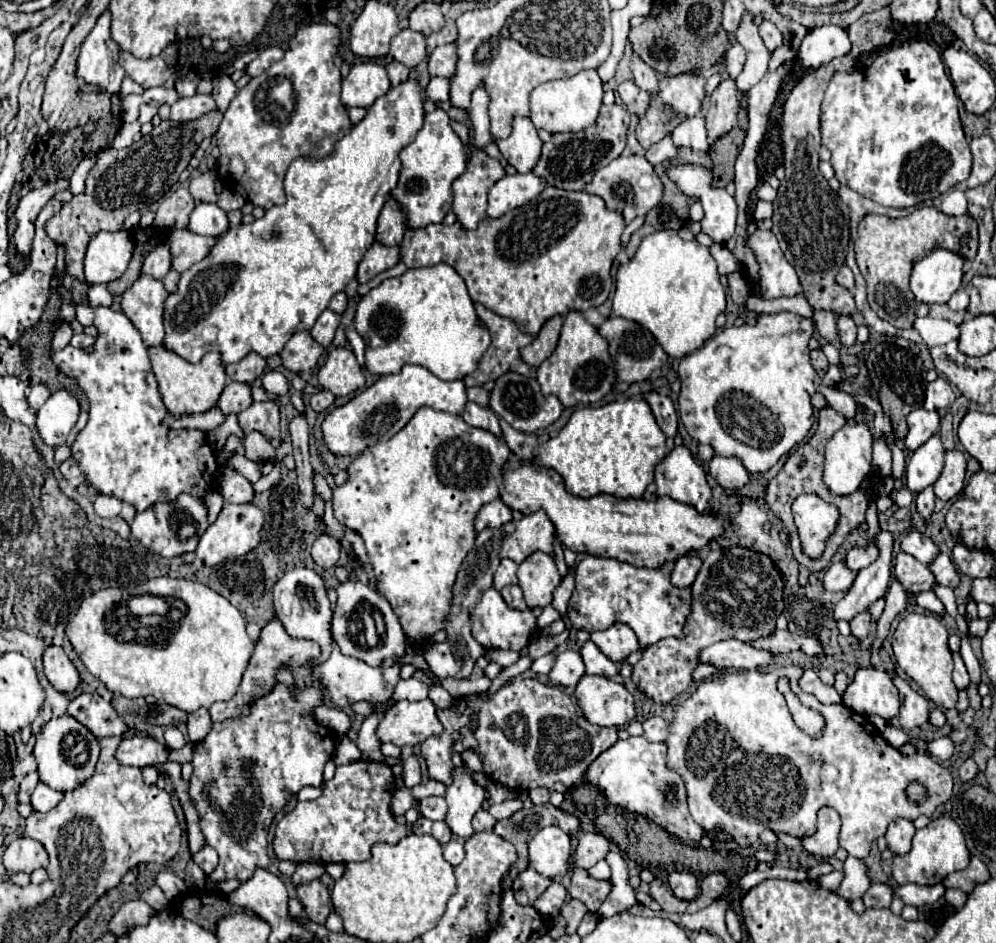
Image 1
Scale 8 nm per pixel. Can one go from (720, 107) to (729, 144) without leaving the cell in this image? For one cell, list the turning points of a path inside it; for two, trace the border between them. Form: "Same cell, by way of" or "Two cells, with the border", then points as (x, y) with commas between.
Two cells, with the border (710, 145), (714, 144), (720, 137), (726, 135), (726, 133), (729, 133), (732, 129), (734, 129), (734, 127), (737, 127), (739, 121)

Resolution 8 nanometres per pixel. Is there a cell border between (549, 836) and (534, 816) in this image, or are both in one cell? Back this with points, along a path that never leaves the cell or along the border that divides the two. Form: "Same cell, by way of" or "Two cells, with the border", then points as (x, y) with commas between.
Two cells, with the border (529, 863), (530, 841), (540, 829), (543, 829), (544, 825), (558, 826), (562, 831), (569, 833), (571, 836)

